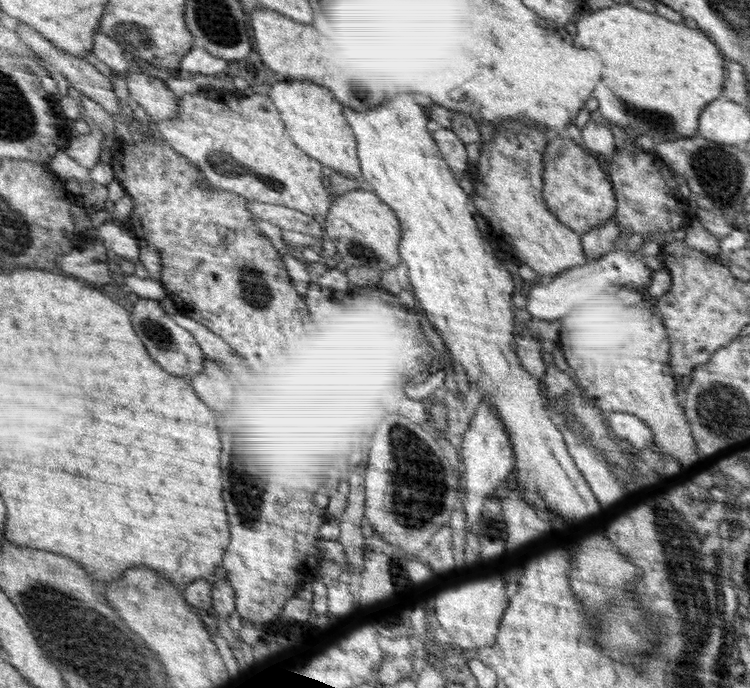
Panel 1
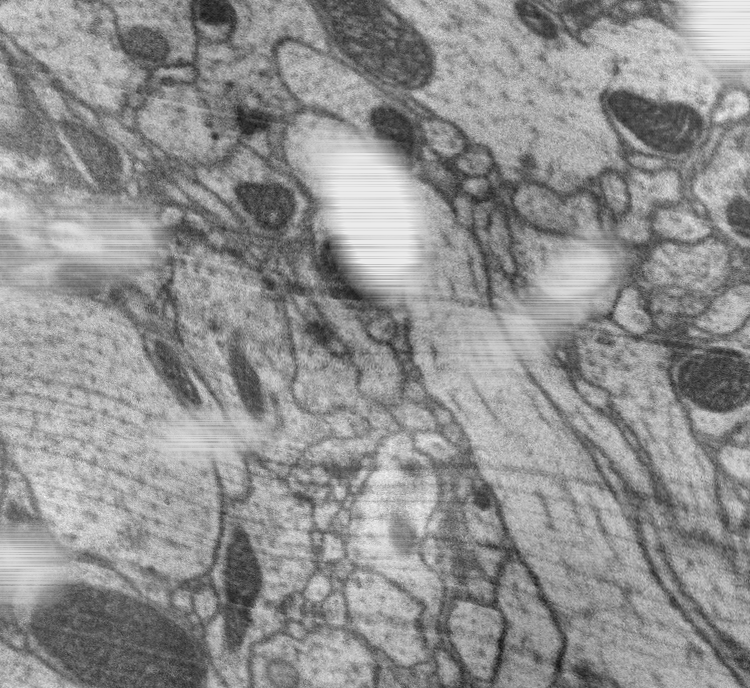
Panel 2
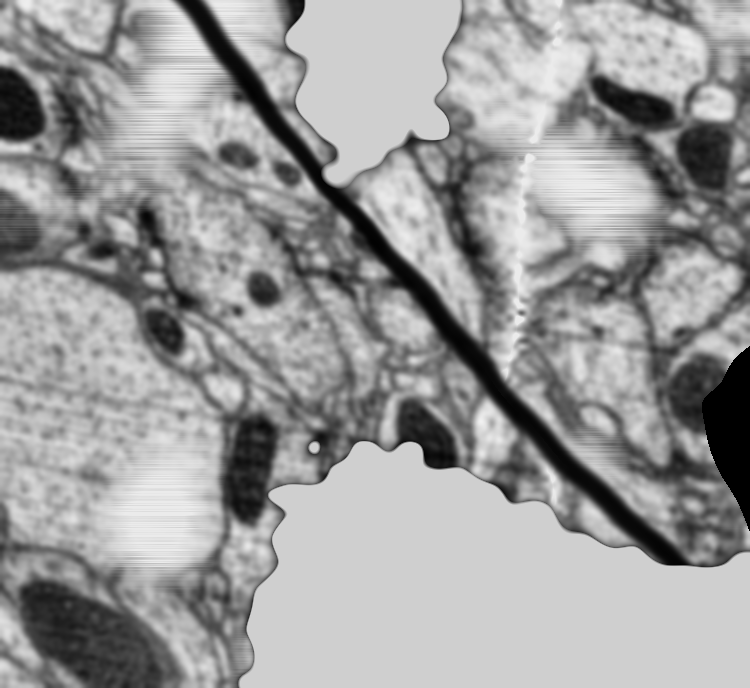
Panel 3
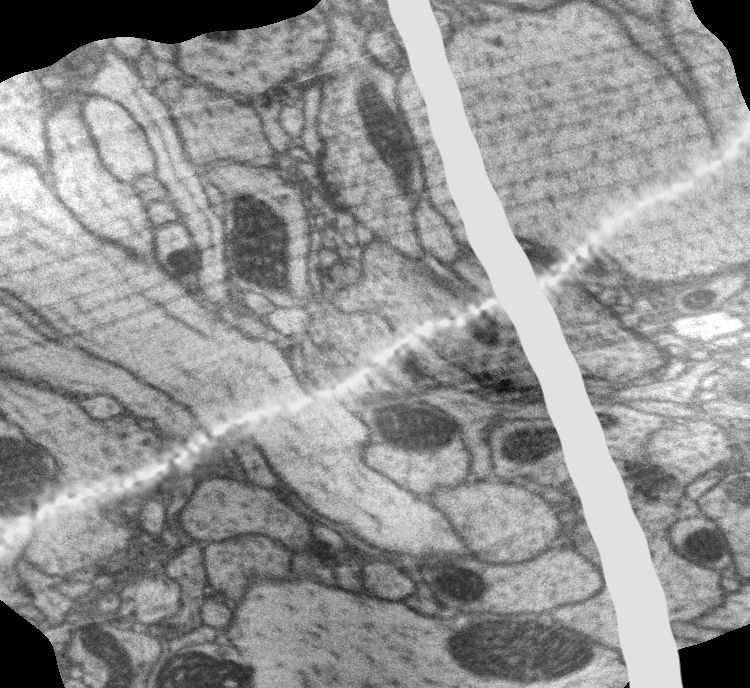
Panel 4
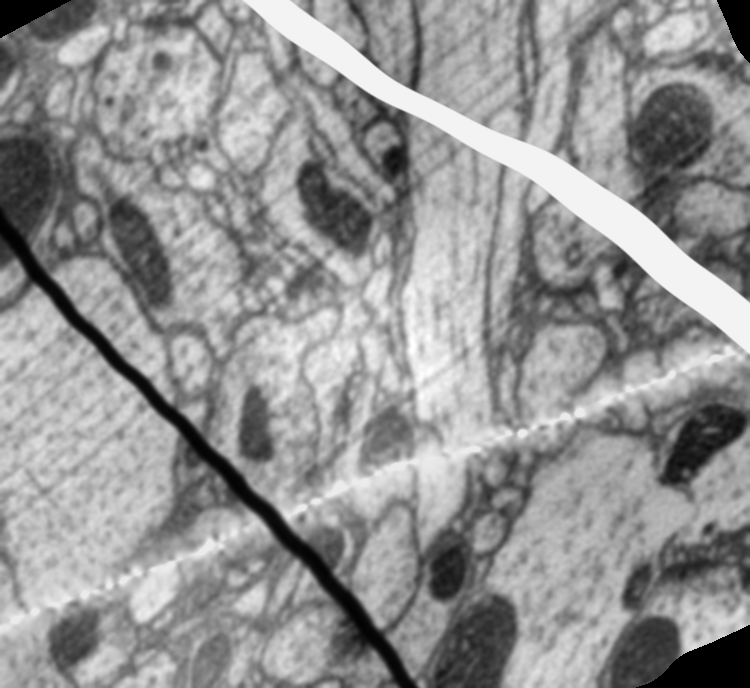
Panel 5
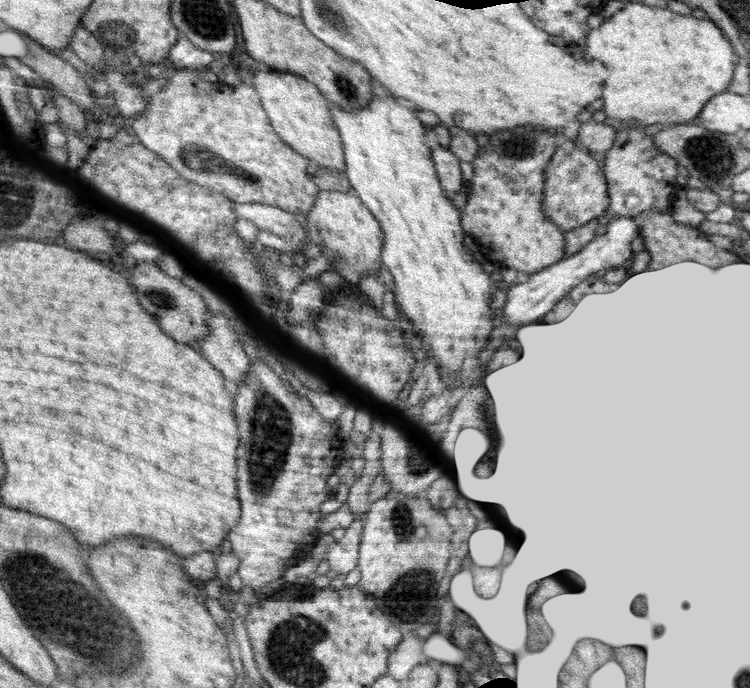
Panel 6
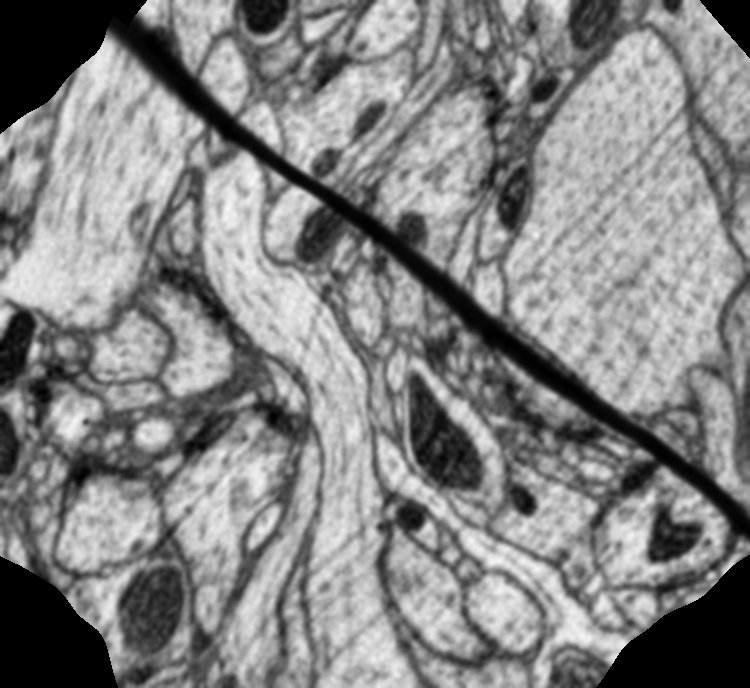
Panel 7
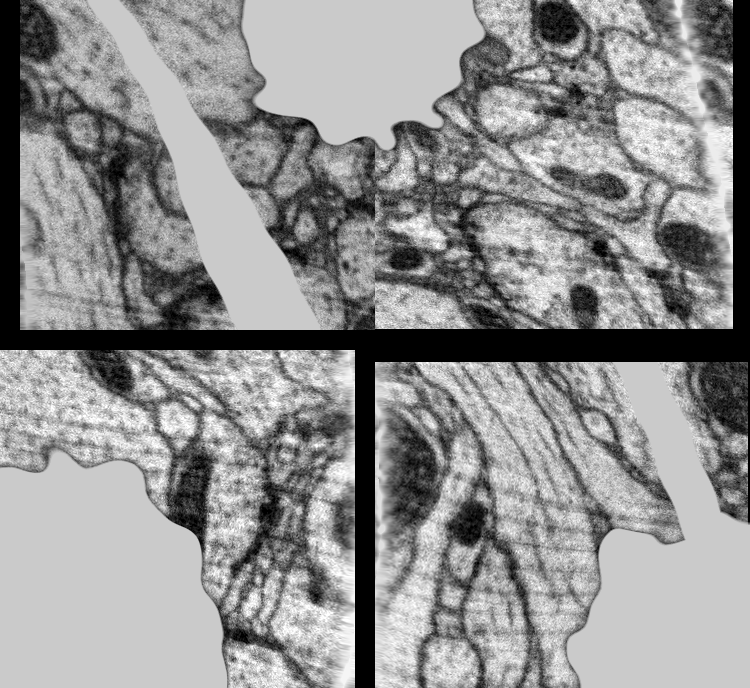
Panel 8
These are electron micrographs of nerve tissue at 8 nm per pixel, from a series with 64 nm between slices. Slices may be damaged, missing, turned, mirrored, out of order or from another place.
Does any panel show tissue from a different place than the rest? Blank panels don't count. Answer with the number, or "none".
none

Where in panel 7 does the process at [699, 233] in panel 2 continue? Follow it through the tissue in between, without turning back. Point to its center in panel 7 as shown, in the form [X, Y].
[73, 413]

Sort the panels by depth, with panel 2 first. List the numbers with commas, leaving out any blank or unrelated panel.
2, 5, 4, 8, 7, 3, 1, 6

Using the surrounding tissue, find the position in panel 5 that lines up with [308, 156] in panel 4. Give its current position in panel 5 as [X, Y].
[226, 211]

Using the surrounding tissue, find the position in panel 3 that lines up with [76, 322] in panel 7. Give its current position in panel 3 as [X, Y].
[561, 124]

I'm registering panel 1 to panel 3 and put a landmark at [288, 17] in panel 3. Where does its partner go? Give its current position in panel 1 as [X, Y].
[310, 0]

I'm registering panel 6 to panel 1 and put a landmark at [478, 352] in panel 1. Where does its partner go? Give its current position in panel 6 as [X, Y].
[457, 363]

